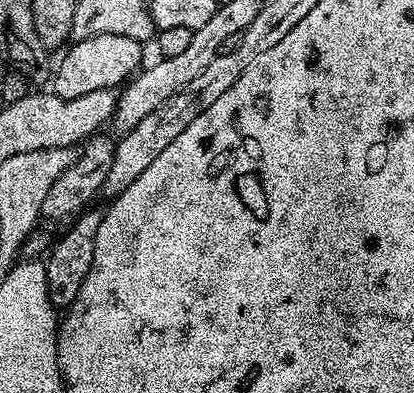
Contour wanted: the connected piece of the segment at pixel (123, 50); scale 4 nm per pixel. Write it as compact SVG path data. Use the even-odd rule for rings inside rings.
M101 34L92 36L88 40L74 42L65 51L67 54L59 60L58 71L55 74L53 71L53 93L59 94L62 98L75 98L84 96L88 92L121 87L143 65L142 50L144 50L143 43L132 40L128 36L111 34Z

